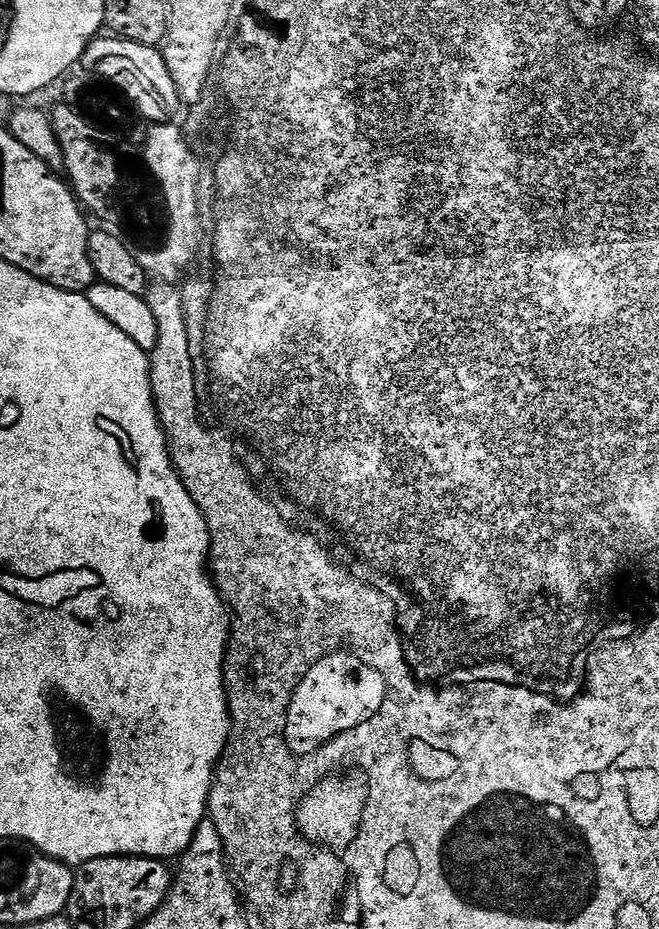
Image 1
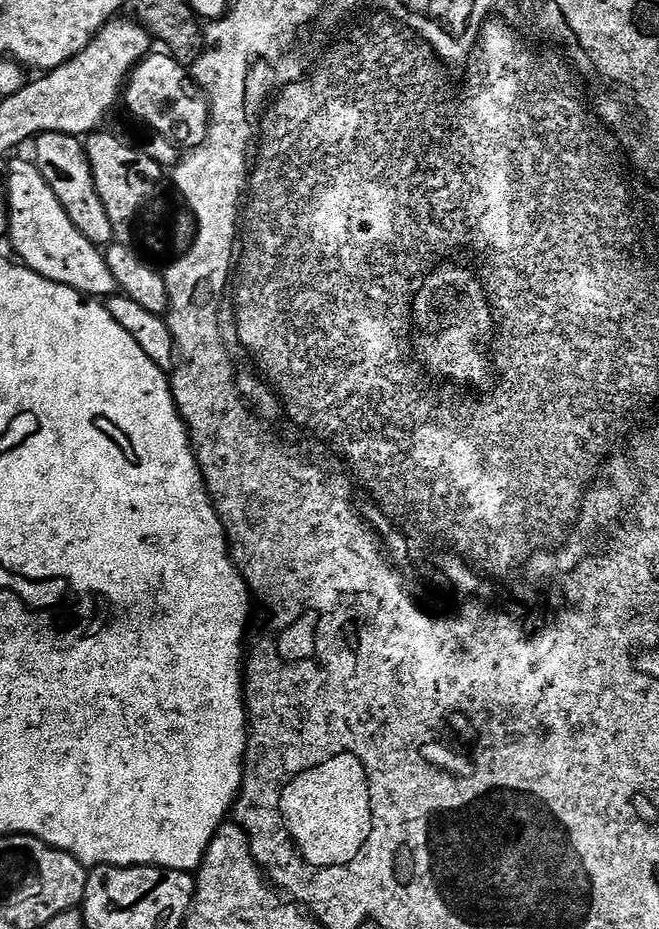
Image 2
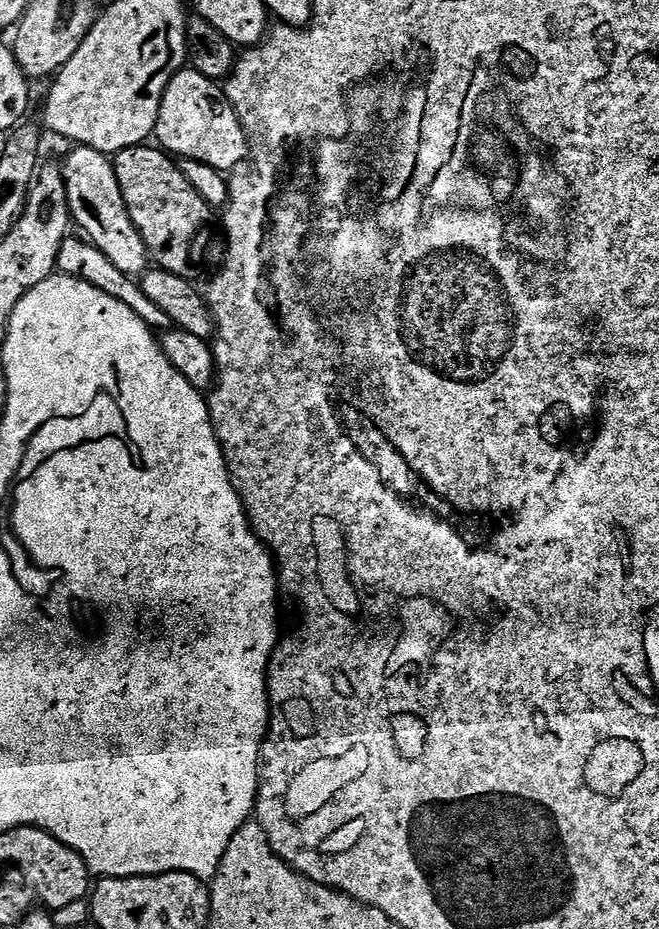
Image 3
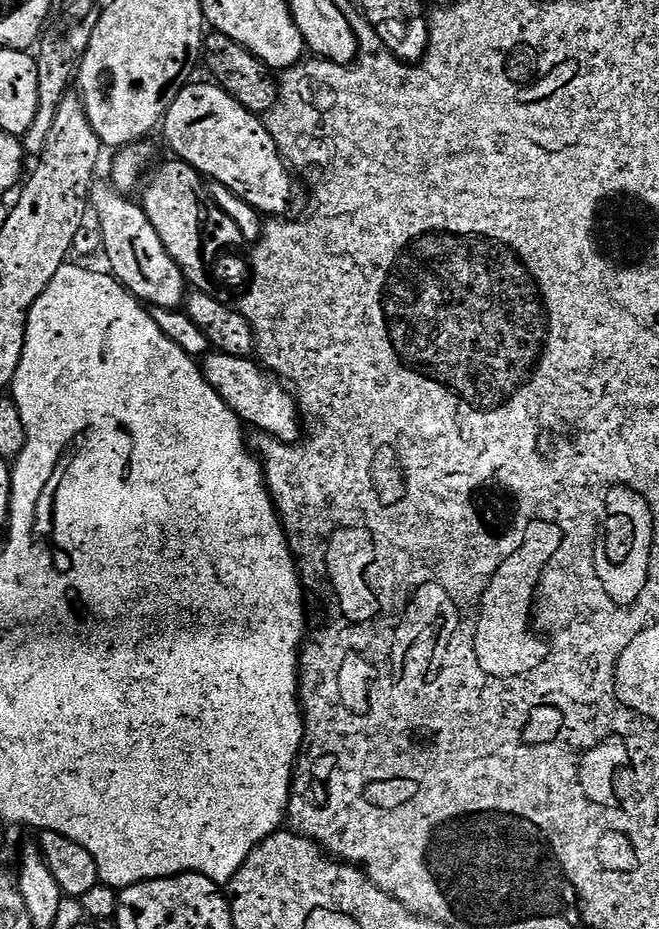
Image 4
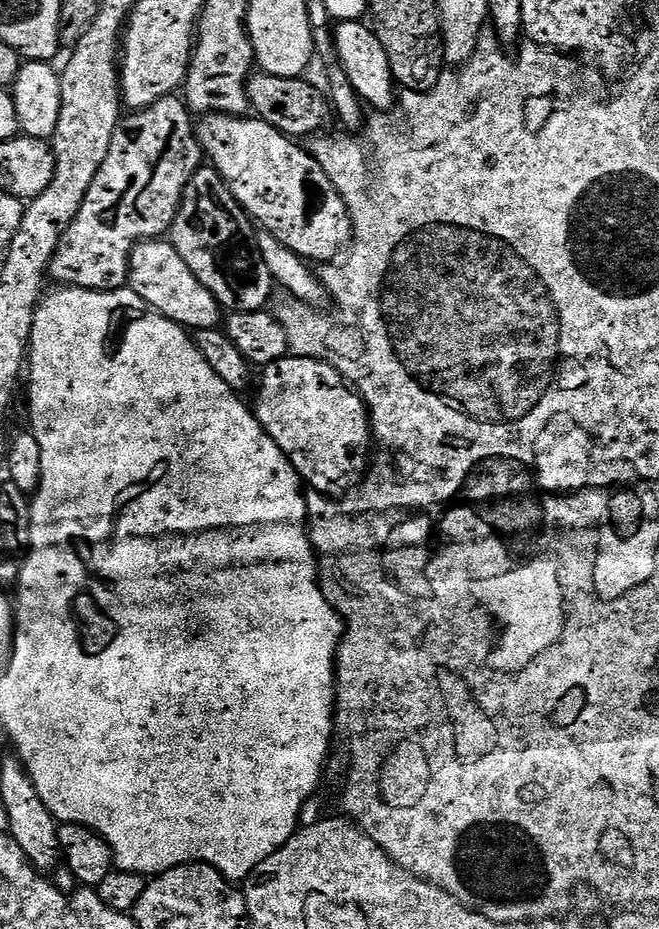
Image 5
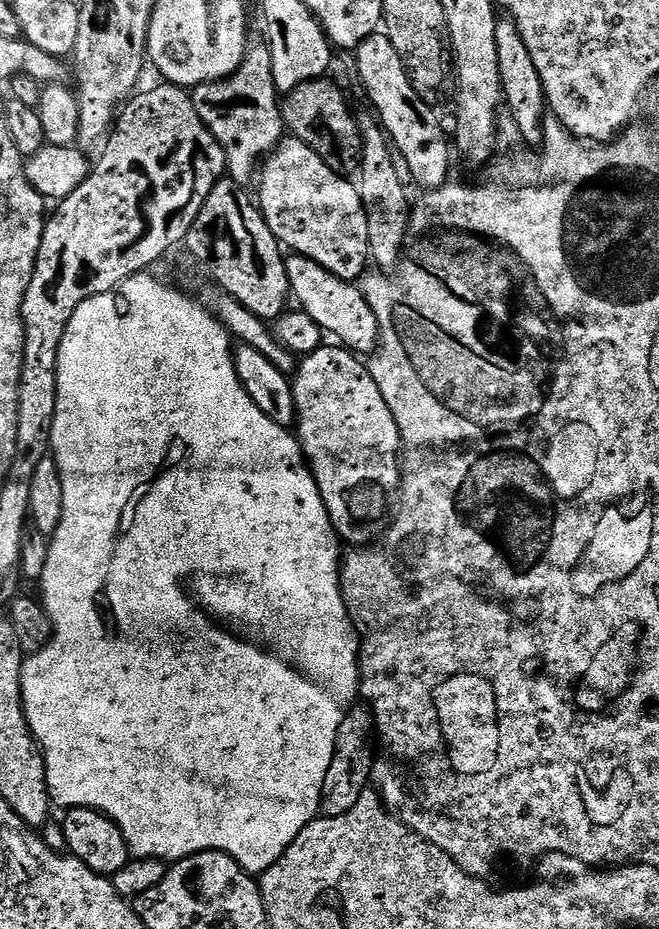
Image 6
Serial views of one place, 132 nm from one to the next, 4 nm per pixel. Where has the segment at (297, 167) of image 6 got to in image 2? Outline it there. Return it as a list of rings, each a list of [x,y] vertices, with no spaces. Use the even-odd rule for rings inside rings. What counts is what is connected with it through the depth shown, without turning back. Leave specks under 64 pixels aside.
[[[153,51],[136,65],[128,78],[122,100],[142,123],[149,124],[152,132],[162,134],[181,149],[197,148],[208,136],[210,109],[200,85],[192,79],[185,65],[163,51]]]

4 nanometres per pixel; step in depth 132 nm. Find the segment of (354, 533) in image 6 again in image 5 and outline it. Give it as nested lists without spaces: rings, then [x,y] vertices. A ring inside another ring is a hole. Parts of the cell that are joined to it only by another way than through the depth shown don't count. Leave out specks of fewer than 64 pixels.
[[[289,354],[278,362],[263,365],[261,372],[264,373],[260,376],[260,389],[256,392],[254,403],[256,421],[263,426],[266,434],[270,434],[270,438],[274,438],[282,454],[286,454],[301,481],[311,491],[329,498],[347,496],[364,479],[370,464],[370,449],[374,444],[372,422],[364,399],[359,392],[349,387],[337,368],[325,360]]]

